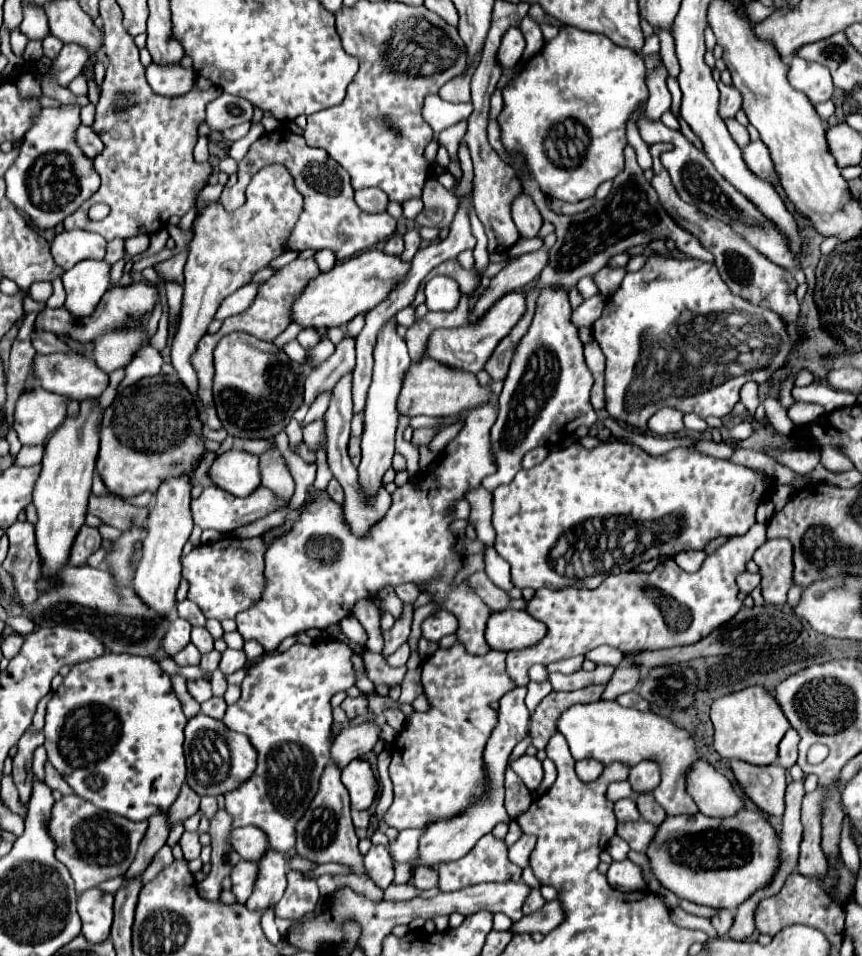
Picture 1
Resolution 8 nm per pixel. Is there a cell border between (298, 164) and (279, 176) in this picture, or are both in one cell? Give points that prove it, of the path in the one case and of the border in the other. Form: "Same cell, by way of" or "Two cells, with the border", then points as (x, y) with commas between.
Two cells, with the border (246, 198), (246, 187), (249, 185), (251, 178), (261, 168), (273, 164), (282, 164), (289, 169), (297, 190), (304, 196), (303, 208)

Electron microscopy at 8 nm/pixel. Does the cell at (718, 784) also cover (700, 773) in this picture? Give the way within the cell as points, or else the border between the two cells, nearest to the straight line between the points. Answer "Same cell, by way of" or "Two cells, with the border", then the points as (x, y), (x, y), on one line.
Same cell, by way of (709, 781)

